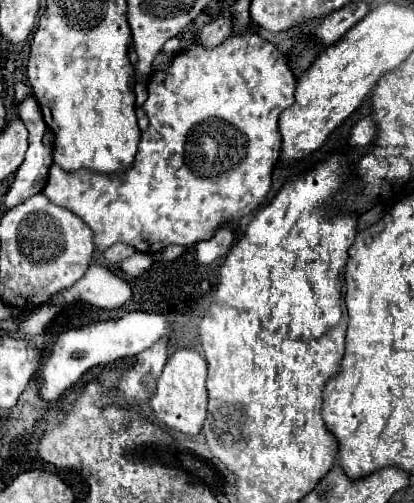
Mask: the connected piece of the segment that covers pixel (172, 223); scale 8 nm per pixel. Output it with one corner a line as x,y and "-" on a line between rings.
245,30
245,32
231,34
227,40
223,40
215,48
205,48
203,44
191,44
185,52
179,52
175,56
175,60
171,62
171,66
167,70
155,70
155,72
151,72
151,78
147,82
147,92
149,92
149,98
143,104
143,110
149,116
149,128
141,134
139,152
135,156
133,168
129,168
127,172
121,172
121,174
113,174
113,176
99,176
99,174
93,174
93,172
73,172
73,174
67,174
57,164
53,164
49,168
49,176
47,176
47,184
43,188
43,194
53,204
63,206
63,208
71,210
73,214
77,214
81,220
85,220
85,224
95,234
95,246
97,246
97,250
107,250
115,242
127,242
137,252
149,252
149,254
159,252
159,250
163,250
169,244
193,246
193,244
197,244
201,240
211,240
213,234
215,234
215,230
223,222
247,216
253,210
257,210
261,206
261,202
265,200
267,192
271,190
273,166
279,160
279,152
281,152
281,146
283,146
277,120
279,120
279,114
283,110
287,110
289,106
293,106
293,102
295,102
295,98
293,98
293,94
295,94
295,78
293,78
291,70
287,68
287,64
283,60
283,54
277,50
275,44
263,40
253,30

